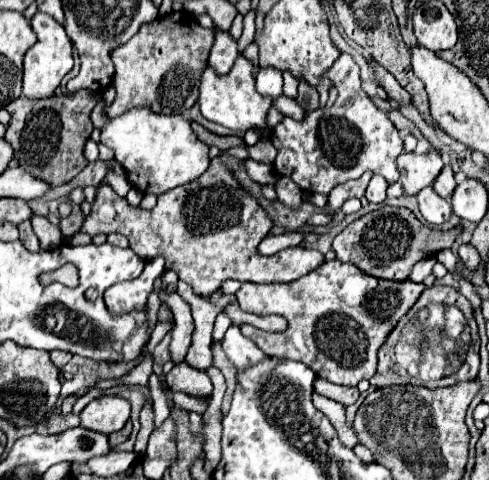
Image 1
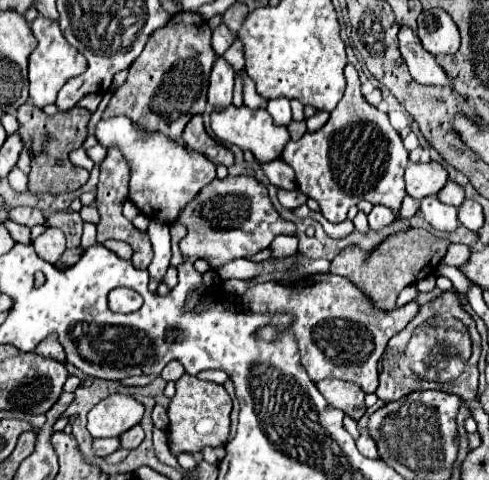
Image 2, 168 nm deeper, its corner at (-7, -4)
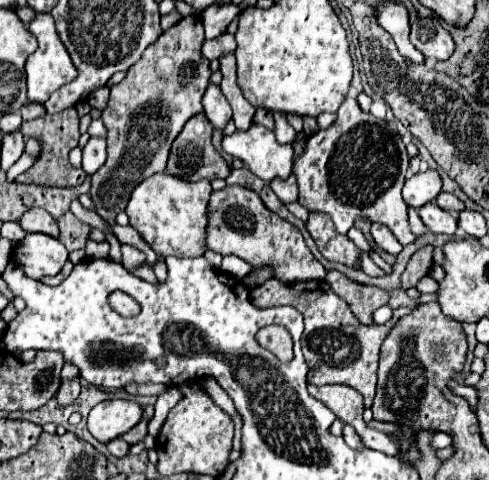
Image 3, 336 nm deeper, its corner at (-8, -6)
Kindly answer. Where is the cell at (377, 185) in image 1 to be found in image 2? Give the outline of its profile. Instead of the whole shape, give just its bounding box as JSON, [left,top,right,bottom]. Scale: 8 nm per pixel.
[369,204,395,228]

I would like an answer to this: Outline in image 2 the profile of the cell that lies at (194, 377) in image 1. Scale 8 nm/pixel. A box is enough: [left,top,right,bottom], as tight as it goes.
[169,374,231,452]

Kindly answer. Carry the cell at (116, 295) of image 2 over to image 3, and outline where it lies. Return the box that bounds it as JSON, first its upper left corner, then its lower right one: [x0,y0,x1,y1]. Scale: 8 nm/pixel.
[110,292,138,316]

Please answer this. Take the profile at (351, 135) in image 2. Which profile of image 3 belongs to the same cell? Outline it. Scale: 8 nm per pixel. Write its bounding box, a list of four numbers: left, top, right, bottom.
[294,96,416,246]

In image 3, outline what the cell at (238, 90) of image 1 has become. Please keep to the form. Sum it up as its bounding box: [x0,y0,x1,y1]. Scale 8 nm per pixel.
[222,124,292,182]

